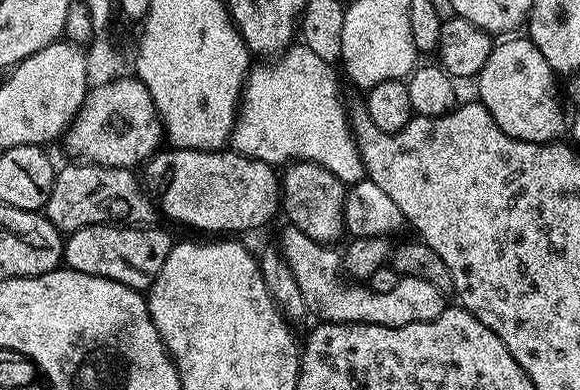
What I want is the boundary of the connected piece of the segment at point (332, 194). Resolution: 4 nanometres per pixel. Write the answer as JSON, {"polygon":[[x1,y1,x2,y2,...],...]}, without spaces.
{"polygon":[[295,161,285,166,286,174,280,177,280,205,286,209,285,220,296,226,308,239,321,245,333,246,347,232,345,205,347,186,332,171,311,161]]}

